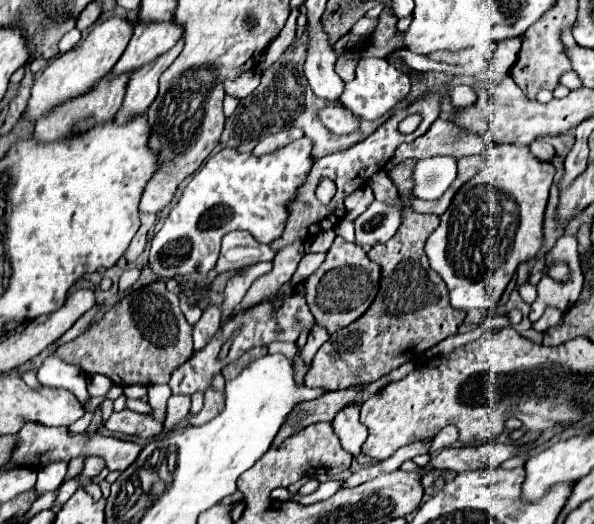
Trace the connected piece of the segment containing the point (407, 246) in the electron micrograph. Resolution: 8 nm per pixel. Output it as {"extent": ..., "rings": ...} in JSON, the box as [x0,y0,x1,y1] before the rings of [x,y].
{"extent":[304,208,466,390],"rings":[[[402,208],[402,214],[404,218],[400,224],[400,230],[396,230],[396,234],[386,244],[378,244],[368,252],[370,260],[380,264],[380,290],[372,306],[360,316],[360,320],[338,330],[318,348],[304,376],[304,386],[310,386],[310,388],[322,386],[326,390],[342,390],[354,384],[372,382],[374,378],[390,374],[394,368],[402,366],[404,362],[414,360],[418,354],[424,354],[426,350],[442,342],[444,338],[458,334],[458,328],[466,318],[466,312],[452,308],[452,304],[448,302],[448,288],[444,286],[444,280],[440,278],[440,274],[436,274],[430,268],[428,256],[424,252],[424,242],[428,234],[436,230],[440,218],[434,214],[418,214],[412,208]]]}

